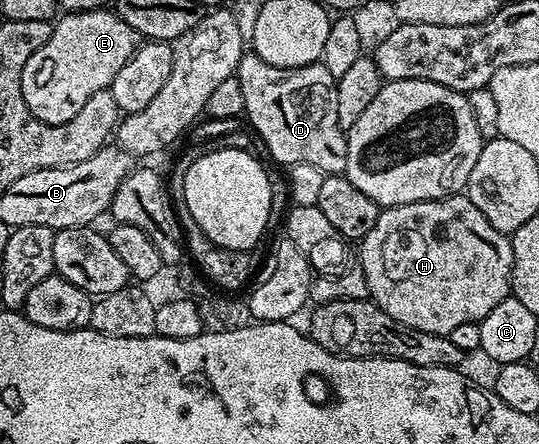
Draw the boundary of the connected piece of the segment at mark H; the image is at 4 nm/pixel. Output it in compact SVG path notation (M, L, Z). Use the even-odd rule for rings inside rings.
M465 194L450 195L447 199L433 199L379 210L376 225L360 240L360 262L364 277L368 277L370 299L388 317L396 317L400 325L424 329L424 333L450 335L452 329L465 323L481 323L500 301L511 294L512 245L508 236L497 231L472 205Z

